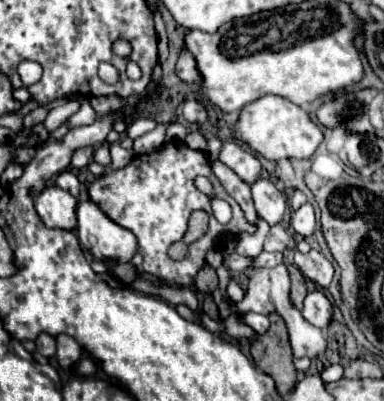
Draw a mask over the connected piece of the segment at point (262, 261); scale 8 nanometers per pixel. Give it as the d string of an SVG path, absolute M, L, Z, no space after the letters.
M262 251L258 257L252 259L252 267L256 267L256 269L276 267L278 263L282 263L282 253L266 253L266 251Z

